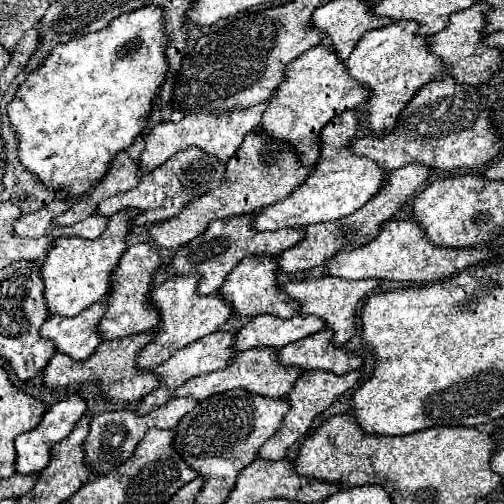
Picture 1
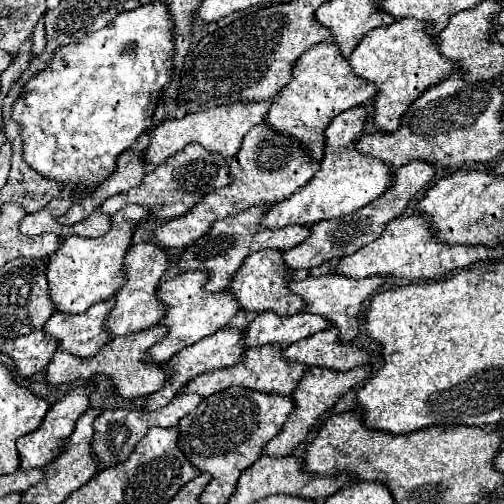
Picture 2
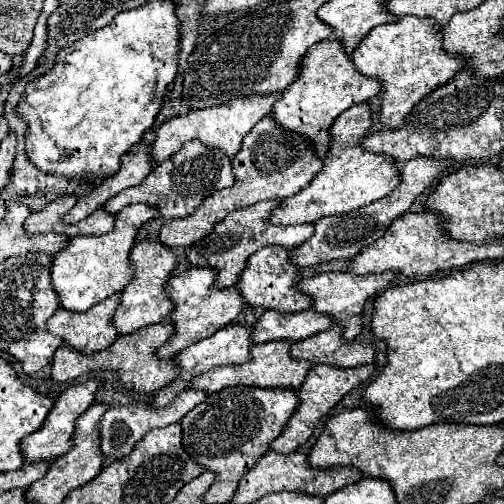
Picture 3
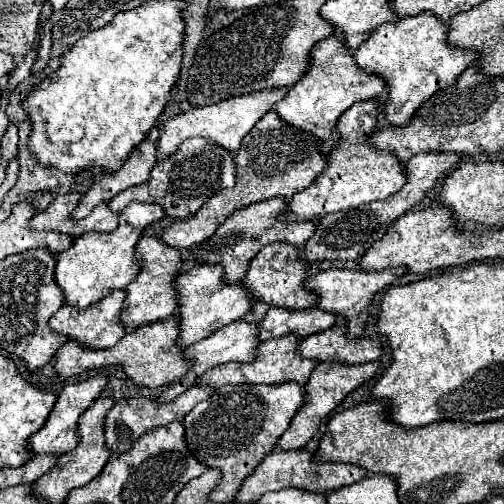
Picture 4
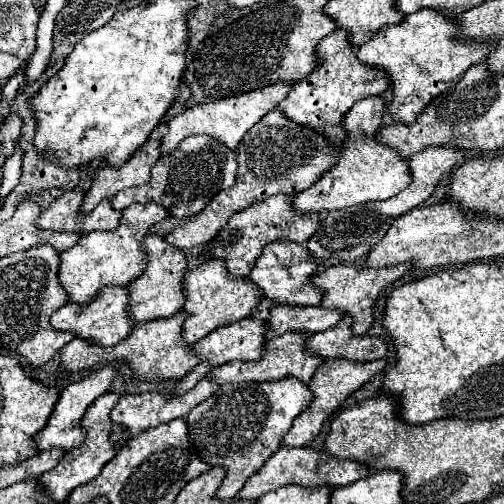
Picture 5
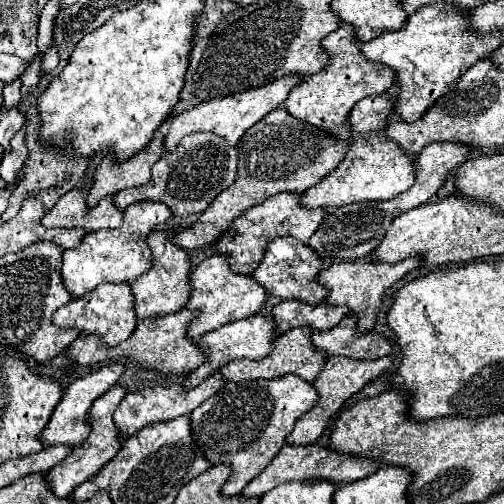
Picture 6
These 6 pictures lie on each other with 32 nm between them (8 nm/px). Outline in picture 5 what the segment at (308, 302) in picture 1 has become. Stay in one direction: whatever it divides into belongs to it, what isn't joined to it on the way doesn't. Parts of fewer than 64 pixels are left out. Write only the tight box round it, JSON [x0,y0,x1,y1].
[312,262,412,336]

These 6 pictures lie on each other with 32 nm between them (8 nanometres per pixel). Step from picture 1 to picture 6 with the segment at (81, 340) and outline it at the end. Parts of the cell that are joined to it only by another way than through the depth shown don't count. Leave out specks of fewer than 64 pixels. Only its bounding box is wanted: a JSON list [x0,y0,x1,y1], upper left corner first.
[52,284,136,346]

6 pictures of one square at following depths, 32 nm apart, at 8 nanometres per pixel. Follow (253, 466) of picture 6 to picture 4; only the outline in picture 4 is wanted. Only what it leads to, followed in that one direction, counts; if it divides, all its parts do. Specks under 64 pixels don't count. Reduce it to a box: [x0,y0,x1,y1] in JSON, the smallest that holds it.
[182,380,304,502]

